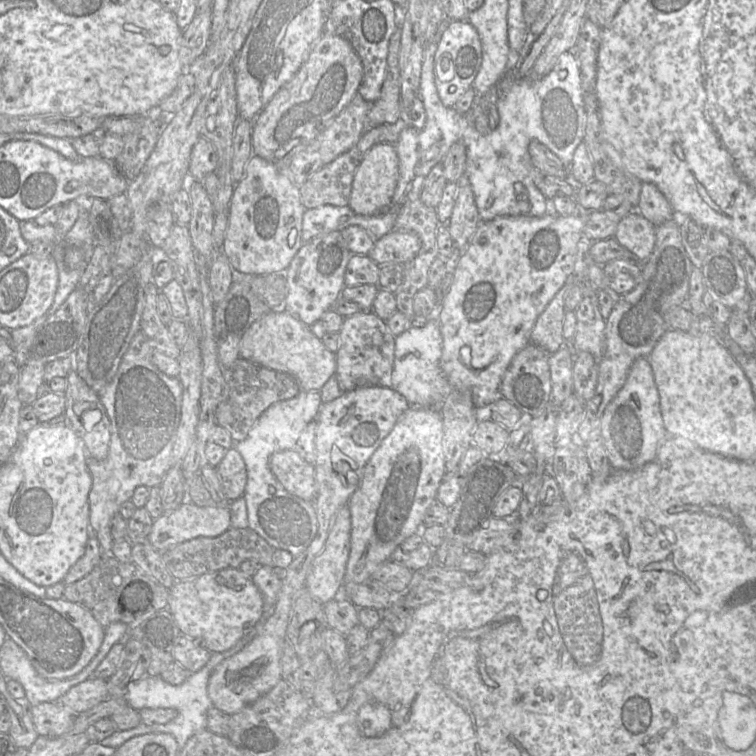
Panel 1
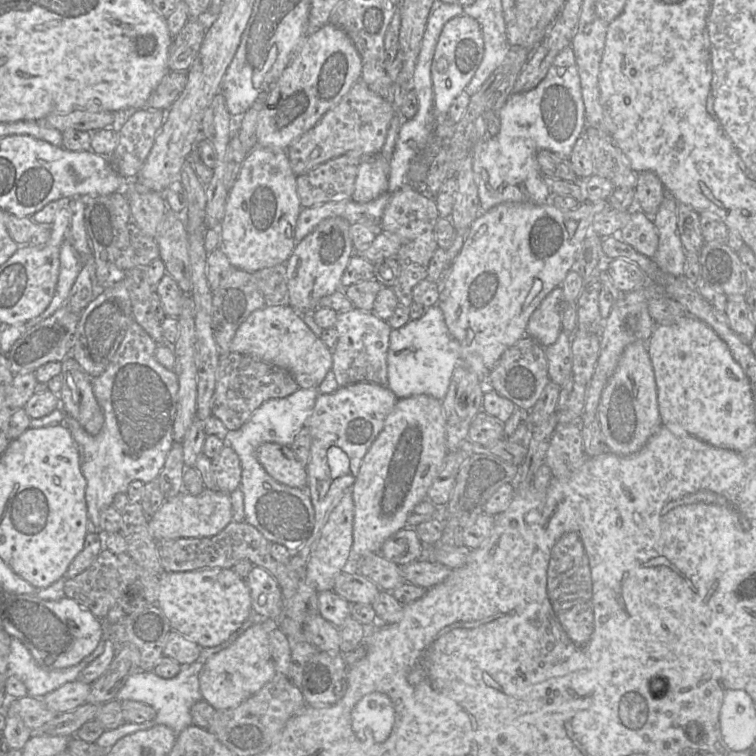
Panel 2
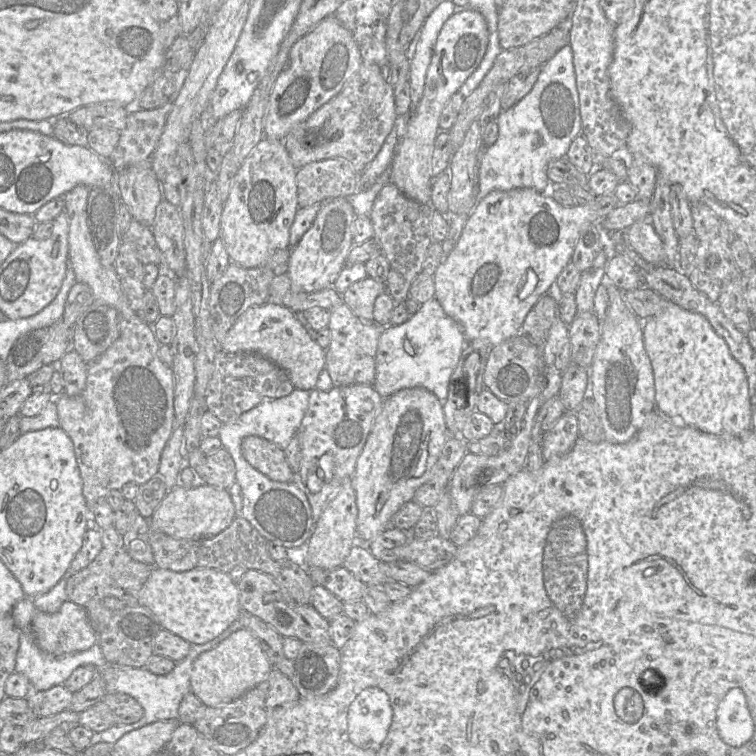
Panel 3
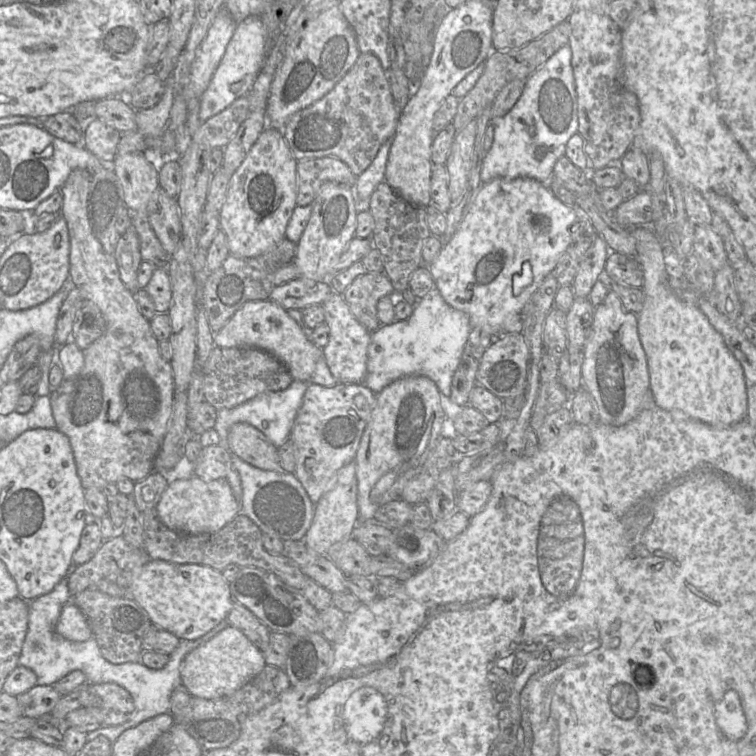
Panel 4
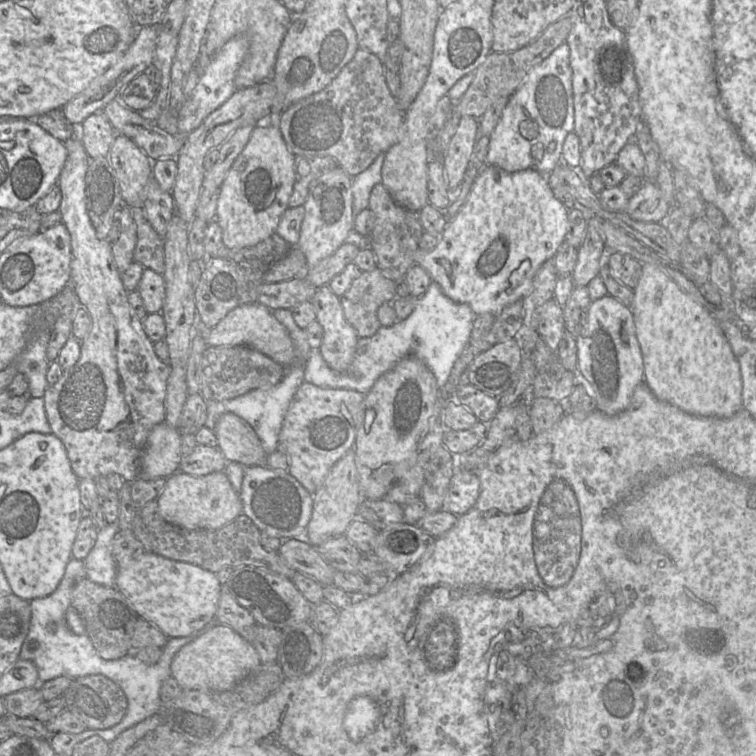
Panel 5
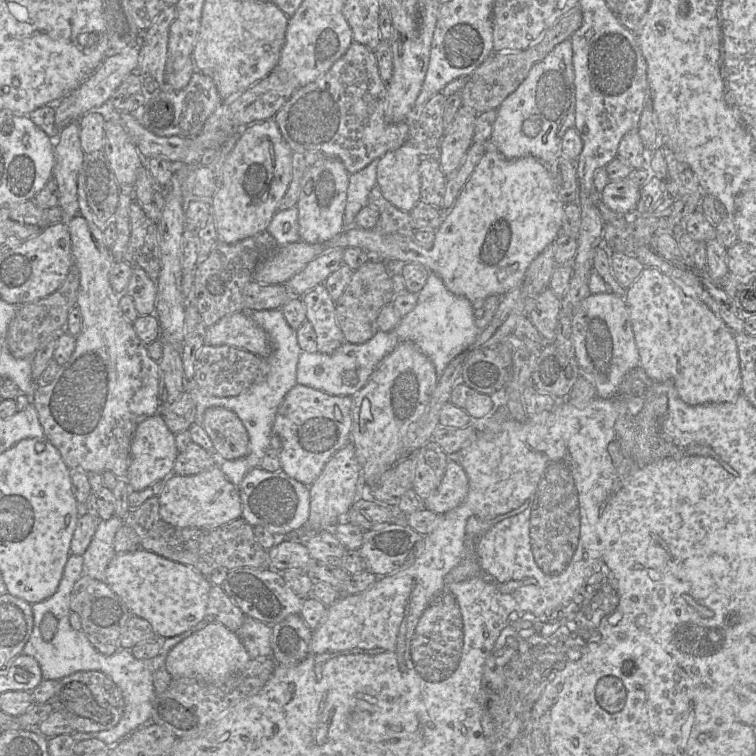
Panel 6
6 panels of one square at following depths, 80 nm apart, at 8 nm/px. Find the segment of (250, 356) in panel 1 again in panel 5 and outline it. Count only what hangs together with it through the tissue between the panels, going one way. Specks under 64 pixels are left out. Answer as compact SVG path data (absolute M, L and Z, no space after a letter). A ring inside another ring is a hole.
M257 302L237 306L210 330L206 344L214 347L249 346L282 366L289 367L296 362L296 350L288 331L275 318L272 311Z

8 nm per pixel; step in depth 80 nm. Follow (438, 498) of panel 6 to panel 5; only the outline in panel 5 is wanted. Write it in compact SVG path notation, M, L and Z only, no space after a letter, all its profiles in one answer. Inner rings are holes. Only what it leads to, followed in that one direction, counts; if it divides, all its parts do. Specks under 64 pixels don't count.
M456 465L440 511L462 516L474 507L480 491L479 477L475 473L466 471Z

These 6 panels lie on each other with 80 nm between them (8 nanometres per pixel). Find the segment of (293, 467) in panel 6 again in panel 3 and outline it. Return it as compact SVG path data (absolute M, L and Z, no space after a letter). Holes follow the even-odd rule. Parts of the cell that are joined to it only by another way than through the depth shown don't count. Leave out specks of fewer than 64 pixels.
M367 384L334 386L329 391L315 388L309 393L308 408L297 432L301 463L294 481L306 494L316 522L342 482L353 476L356 461L384 398Z

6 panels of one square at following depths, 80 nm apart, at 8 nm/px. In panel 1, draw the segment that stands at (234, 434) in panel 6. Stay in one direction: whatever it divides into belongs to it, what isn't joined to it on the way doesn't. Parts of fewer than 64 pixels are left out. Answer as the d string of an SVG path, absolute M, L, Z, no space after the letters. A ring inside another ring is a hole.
M295 450L273 453L269 459L269 467L286 491L305 501L314 502L317 495L314 466Z

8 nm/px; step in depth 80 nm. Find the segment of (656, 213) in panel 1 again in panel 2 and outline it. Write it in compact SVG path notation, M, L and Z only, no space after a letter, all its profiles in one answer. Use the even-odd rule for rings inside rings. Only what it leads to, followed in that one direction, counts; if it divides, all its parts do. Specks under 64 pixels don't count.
M637 171L635 207L653 217L665 197L665 187L652 171Z

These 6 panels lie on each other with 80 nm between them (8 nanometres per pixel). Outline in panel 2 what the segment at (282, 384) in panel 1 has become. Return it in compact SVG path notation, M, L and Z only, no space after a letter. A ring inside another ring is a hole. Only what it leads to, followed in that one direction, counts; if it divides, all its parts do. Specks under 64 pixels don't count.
M236 352L221 355L212 398L212 415L218 418L228 431L234 431L244 425L264 402L287 397L298 388L292 375L285 369L250 355Z

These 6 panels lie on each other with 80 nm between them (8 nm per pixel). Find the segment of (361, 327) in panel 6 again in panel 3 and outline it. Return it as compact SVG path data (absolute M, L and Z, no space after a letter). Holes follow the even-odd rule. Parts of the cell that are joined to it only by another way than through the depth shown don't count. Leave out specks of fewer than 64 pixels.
M368 276L351 284L342 294L342 299L361 320L374 322L375 300L385 291L386 283L377 282Z

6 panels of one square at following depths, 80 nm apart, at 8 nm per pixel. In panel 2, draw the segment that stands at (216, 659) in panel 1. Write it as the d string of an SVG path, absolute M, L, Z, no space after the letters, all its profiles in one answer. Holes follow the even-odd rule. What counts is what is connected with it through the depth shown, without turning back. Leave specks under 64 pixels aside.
M227 640L216 647L201 648L198 659L189 665L180 665L181 669L179 673L171 679L163 679L155 675L153 672L145 671L140 671L130 676L116 695L115 700L119 702L130 700L146 704L156 711L156 717L152 721L142 724L125 723L117 729L105 730L95 743L108 751L121 738L137 731L148 730L156 725L167 726L174 731L175 735L192 725L190 714L191 707L196 702L203 700L199 687L199 672L205 662L212 655L229 646L229 640Z

